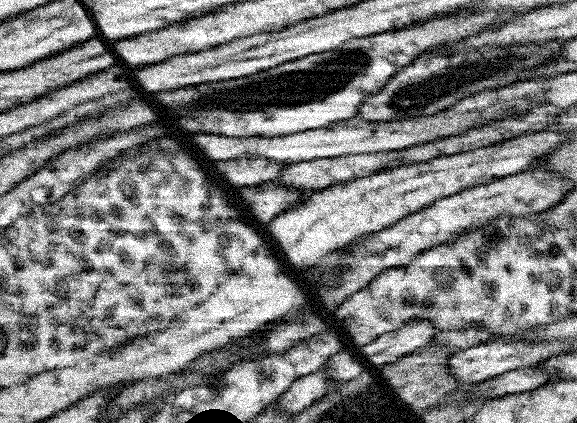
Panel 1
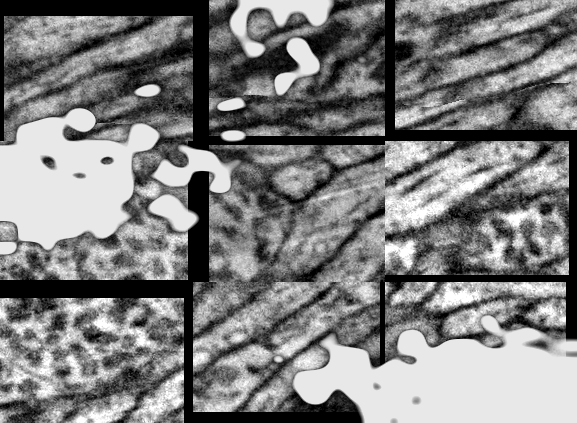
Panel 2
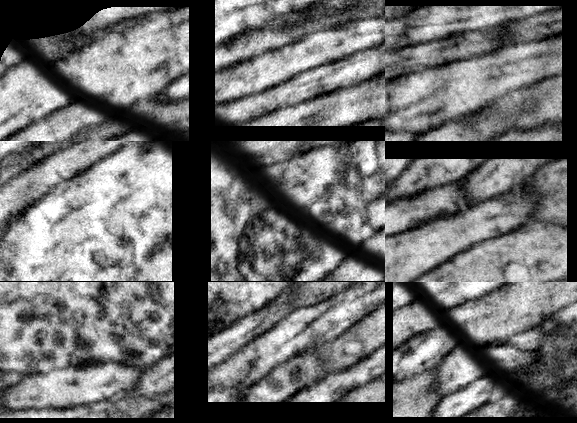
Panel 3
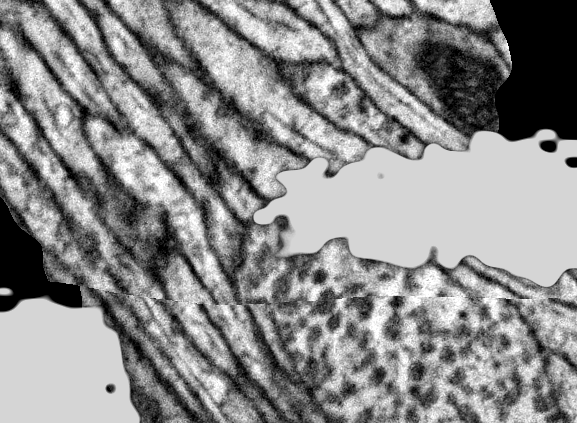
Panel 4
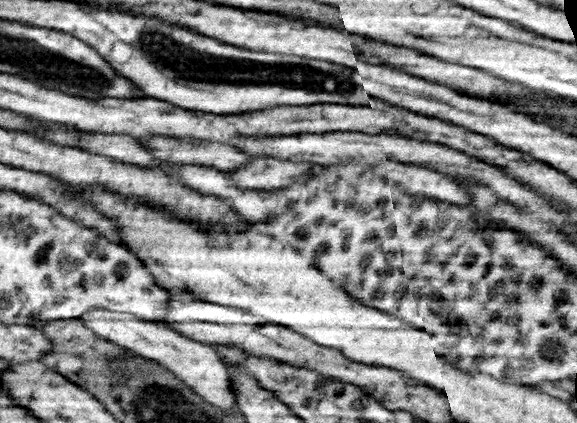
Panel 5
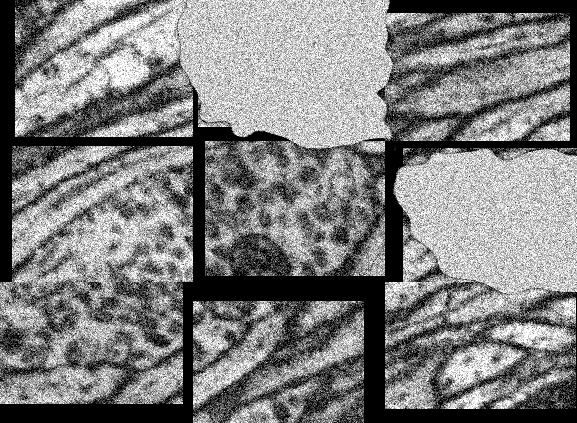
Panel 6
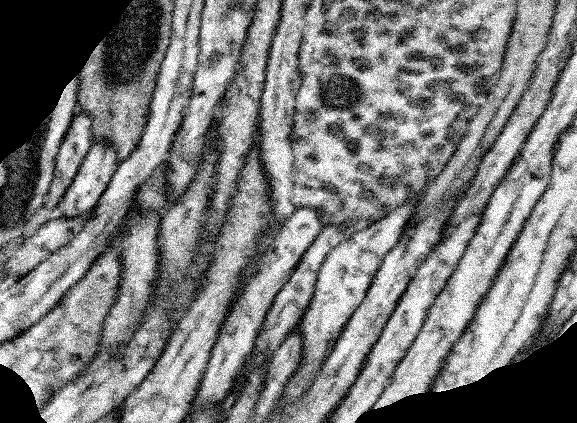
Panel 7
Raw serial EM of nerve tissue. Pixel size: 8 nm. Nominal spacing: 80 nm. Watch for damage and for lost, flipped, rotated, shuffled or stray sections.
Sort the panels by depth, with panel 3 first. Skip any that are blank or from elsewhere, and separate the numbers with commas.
3, 6, 7, 4, 2, 1, 5

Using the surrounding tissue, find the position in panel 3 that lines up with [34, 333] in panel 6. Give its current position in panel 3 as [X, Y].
[29, 334]

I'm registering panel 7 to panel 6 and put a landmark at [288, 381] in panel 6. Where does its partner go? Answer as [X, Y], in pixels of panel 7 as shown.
[234, 65]

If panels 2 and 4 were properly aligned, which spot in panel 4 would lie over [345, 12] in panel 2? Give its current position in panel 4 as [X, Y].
[78, 196]

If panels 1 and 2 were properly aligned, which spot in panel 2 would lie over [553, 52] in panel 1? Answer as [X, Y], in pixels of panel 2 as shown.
[525, 3]

